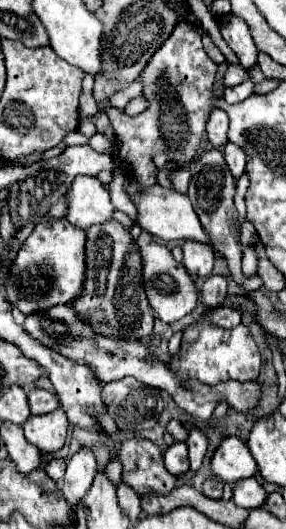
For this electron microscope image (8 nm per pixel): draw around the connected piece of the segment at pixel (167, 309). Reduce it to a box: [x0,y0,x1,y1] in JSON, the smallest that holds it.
[135,232,199,324]

